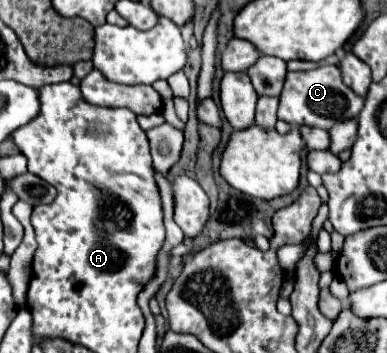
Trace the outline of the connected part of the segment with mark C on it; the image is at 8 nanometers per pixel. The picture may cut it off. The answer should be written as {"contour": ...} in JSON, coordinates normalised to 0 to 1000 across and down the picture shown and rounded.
{"contour":[[[842,184],[842,190],[806,195],[806,201],[765,201],[765,207],[739,212],[734,252],[724,263],[718,337],[749,354],[796,354],[796,360],[853,365],[868,343],[925,331],[935,303],[941,303],[941,280],[920,269],[904,246],[889,241],[873,184]]]}

